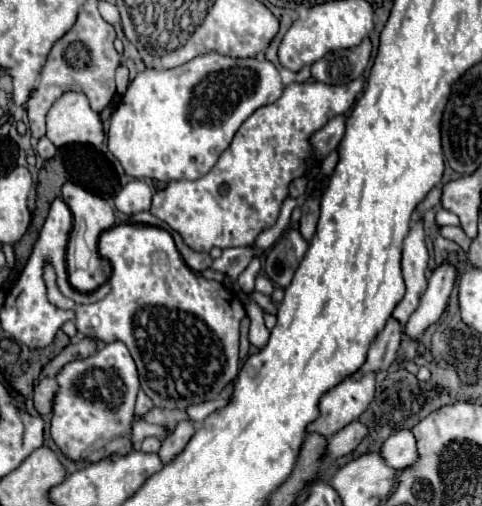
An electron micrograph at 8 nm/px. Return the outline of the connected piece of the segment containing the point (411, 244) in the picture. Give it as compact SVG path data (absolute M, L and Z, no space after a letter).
M417 222L409 230L409 234L403 242L401 268L403 268L403 278L405 278L405 288L407 290L405 290L403 300L393 310L393 318L401 326L405 326L409 316L417 310L419 300L421 300L425 288L427 288L427 278L425 278L427 262L429 262L429 254L427 254L427 246L425 246L423 222Z

